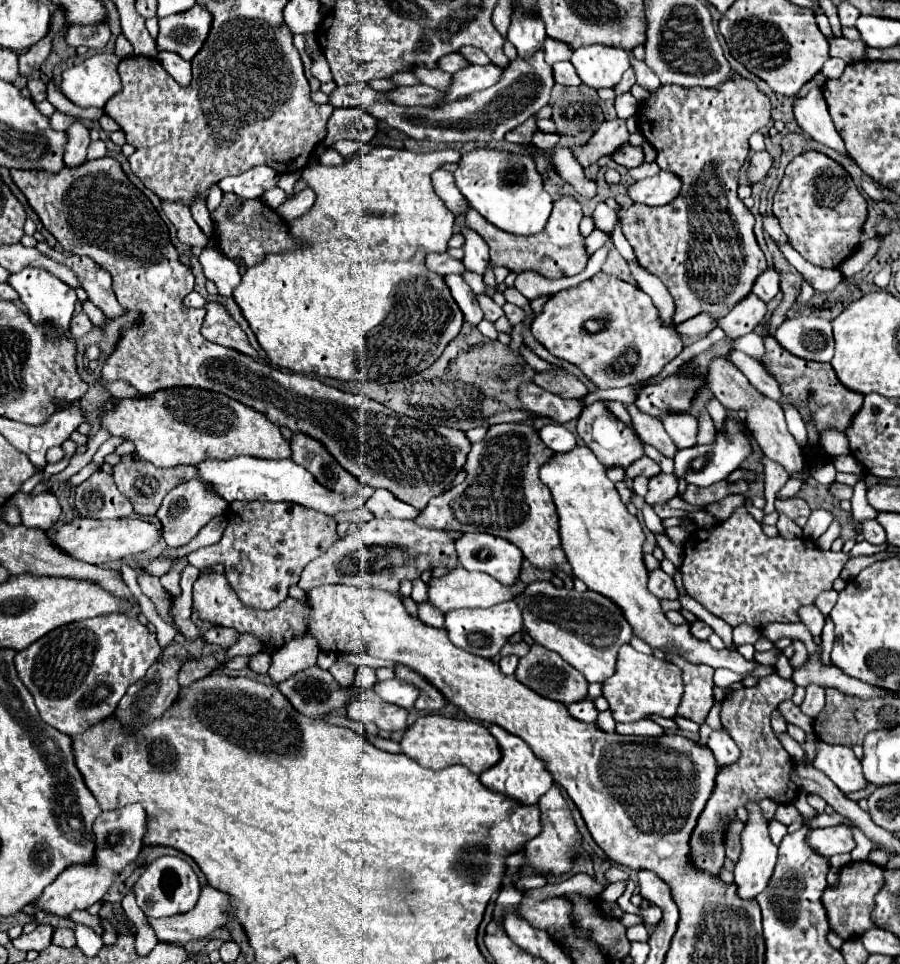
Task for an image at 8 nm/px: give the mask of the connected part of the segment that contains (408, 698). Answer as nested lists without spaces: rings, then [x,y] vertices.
[[[398,679],[378,681],[378,683],[374,685],[374,691],[376,691],[384,701],[394,703],[394,705],[400,705],[400,707],[404,707],[404,709],[410,709],[410,707],[416,703],[418,695],[420,695],[418,687],[414,687],[414,685],[406,683],[406,681],[398,681]]]

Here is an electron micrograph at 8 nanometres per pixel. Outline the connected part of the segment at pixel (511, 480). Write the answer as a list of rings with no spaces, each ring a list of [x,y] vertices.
[[[500,423],[500,425],[488,427],[484,441],[472,443],[472,449],[470,449],[466,465],[464,465],[466,479],[460,485],[456,485],[454,489],[438,495],[438,497],[432,497],[428,501],[426,509],[422,511],[422,515],[414,521],[422,527],[434,527],[434,529],[458,531],[458,533],[488,533],[494,537],[508,539],[510,543],[514,543],[516,547],[522,549],[524,557],[532,565],[544,567],[544,569],[560,567],[566,575],[572,575],[572,569],[568,567],[568,561],[562,551],[562,541],[558,535],[558,515],[556,515],[556,507],[552,503],[550,489],[538,477],[540,467],[552,455],[554,455],[554,451],[550,451],[542,443],[538,429],[534,425]]]

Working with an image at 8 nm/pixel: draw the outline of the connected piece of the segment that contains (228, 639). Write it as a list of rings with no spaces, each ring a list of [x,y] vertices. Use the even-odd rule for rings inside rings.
[[[210,627],[206,633],[204,633],[204,639],[208,643],[214,643],[214,645],[220,645],[220,647],[230,647],[234,641],[236,641],[238,633],[228,629],[228,627]]]

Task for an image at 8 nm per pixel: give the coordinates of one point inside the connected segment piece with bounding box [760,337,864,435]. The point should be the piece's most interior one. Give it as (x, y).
(812, 388)

